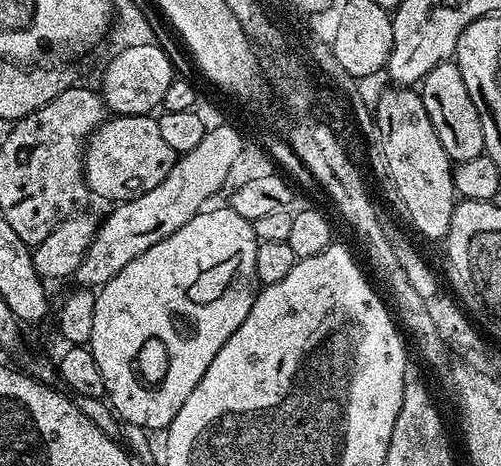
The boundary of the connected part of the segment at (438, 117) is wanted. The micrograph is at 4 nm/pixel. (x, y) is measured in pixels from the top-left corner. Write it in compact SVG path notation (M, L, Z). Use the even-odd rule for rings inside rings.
M446 61L435 65L435 69L427 72L421 80L419 94L423 109L427 109L427 117L431 117L431 125L435 125L435 133L439 133L439 141L454 164L466 163L485 154L479 109L475 109L471 102L471 93L467 93L467 85L463 85L463 73L459 73L456 62Z

